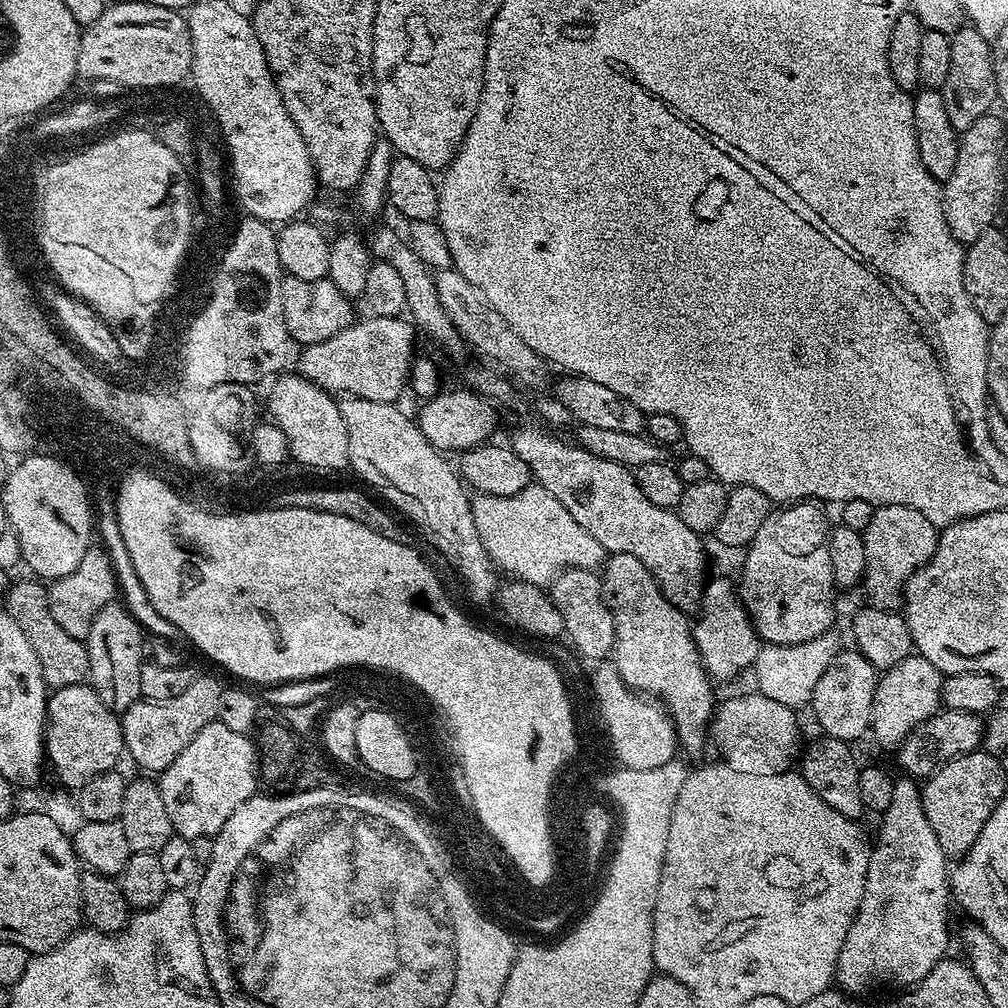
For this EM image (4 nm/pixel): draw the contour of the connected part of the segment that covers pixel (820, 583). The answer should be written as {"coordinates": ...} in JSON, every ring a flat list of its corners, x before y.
{"coordinates":[[792,502,787,506,777,507,766,518,766,522,762,522,758,534,754,534,751,544,743,553,744,569,740,572,740,580,738,579,738,591,756,633,764,644,810,642,833,627,836,600,832,595,837,595,838,589,830,566,830,523,828,524,820,508,823,507,812,502]]}

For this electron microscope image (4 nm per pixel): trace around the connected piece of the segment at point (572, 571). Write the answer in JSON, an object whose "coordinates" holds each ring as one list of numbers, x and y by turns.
{"coordinates":[[566,568,550,585,550,595,558,614,562,614,564,619,564,630,567,639,572,639,572,644,593,662,603,661,603,656,611,657,616,647,616,635,614,634,614,622,610,610,604,604,604,589,602,580,595,571,586,568]]}

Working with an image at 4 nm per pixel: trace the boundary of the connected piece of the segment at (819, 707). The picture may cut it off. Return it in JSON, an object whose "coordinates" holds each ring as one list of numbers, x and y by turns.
{"coordinates":[[857,650,837,652,830,666,826,666,826,674,818,678,818,686,814,686,810,711,816,715,816,720,820,723,819,731,825,736,833,736,849,742,856,742,863,732,865,735,872,723,877,679,877,668,862,653]]}

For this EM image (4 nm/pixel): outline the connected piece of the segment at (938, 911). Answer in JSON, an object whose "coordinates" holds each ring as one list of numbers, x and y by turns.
{"coordinates":[[900,778,896,780,894,786,894,798,890,798,890,806,886,806,886,810,882,813,884,820,880,824,880,833,876,836,876,844,871,845,868,854,868,869,866,870,866,886,864,893,860,899,860,905,856,911,856,917,852,920,850,930,846,934,846,942,842,946,842,950,838,954,838,962,836,963,836,974,834,984,839,991,845,994,864,994,860,992,868,992,871,988,876,988,879,984,893,984,894,987,900,988,896,990,908,990,920,983,922,978,926,978,926,974,930,974,930,970,934,970,934,966,938,961,945,959,948,948,948,900,950,904,950,864,946,859,942,846,938,846,938,838,934,838,934,829,931,828,930,822,926,822,926,810,922,806,922,798,920,797,922,788,919,783,913,782,908,778]]}

